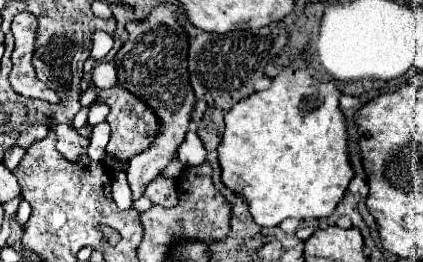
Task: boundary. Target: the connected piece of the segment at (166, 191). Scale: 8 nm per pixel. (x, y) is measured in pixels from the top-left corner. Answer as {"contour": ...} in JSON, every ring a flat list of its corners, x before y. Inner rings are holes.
{"contour":[[157,176,149,186,145,196,149,196,155,204,161,206,175,206,177,204,177,190,175,190,175,178,167,178,167,176]]}

